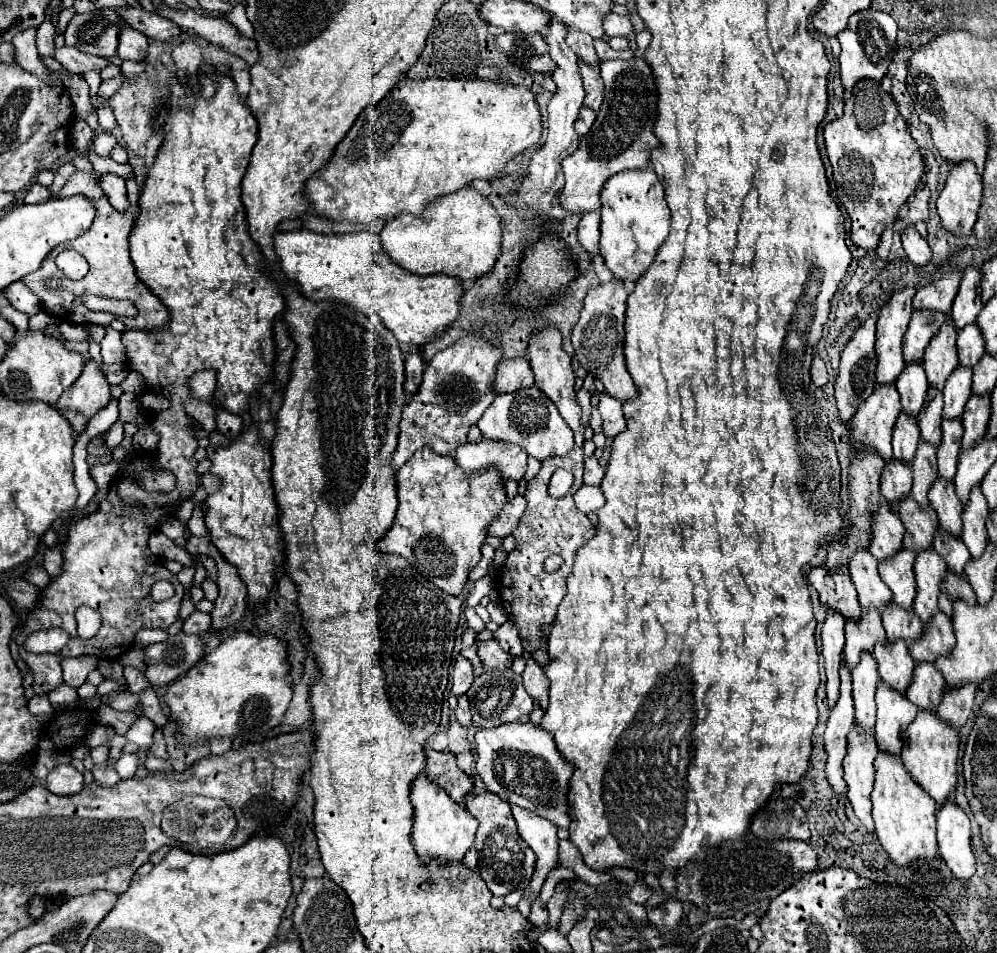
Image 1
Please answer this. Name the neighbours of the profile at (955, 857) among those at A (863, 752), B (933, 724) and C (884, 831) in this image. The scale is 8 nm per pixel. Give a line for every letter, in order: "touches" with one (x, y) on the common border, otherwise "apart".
A: apart
B: touches (944, 802)
C: touches (936, 832)

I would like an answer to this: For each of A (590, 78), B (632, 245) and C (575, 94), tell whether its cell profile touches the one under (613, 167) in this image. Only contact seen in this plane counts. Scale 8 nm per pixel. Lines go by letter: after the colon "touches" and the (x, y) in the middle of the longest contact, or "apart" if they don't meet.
A: touches (603, 87)
B: touches (615, 175)
C: touches (562, 168)

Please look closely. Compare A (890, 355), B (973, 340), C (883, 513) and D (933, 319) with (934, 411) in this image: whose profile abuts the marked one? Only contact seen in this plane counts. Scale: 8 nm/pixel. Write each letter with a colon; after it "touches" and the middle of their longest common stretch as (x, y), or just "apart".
A: apart
B: apart
C: apart
D: apart

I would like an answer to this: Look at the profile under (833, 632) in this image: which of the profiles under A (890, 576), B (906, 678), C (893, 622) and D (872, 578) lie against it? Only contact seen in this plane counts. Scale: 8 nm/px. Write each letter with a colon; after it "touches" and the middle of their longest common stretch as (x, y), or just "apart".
A: apart
B: apart
C: apart
D: apart

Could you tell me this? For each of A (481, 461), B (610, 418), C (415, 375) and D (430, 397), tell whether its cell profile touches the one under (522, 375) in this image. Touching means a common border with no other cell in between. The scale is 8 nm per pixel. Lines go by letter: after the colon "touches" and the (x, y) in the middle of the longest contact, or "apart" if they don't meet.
A: apart
B: apart
C: apart
D: touches (493, 379)

